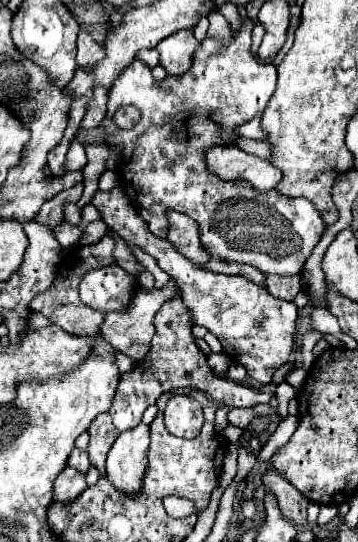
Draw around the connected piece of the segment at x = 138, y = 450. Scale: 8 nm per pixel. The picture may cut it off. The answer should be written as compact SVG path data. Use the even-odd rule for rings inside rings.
M143 422L121 432L115 440L107 454L107 476L119 490L133 492L141 488L143 472L147 468L147 448L149 426Z

